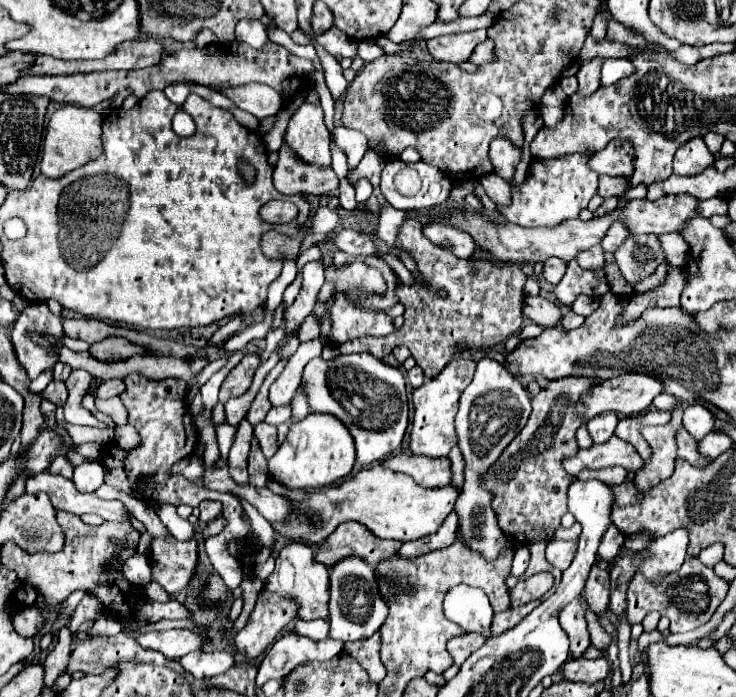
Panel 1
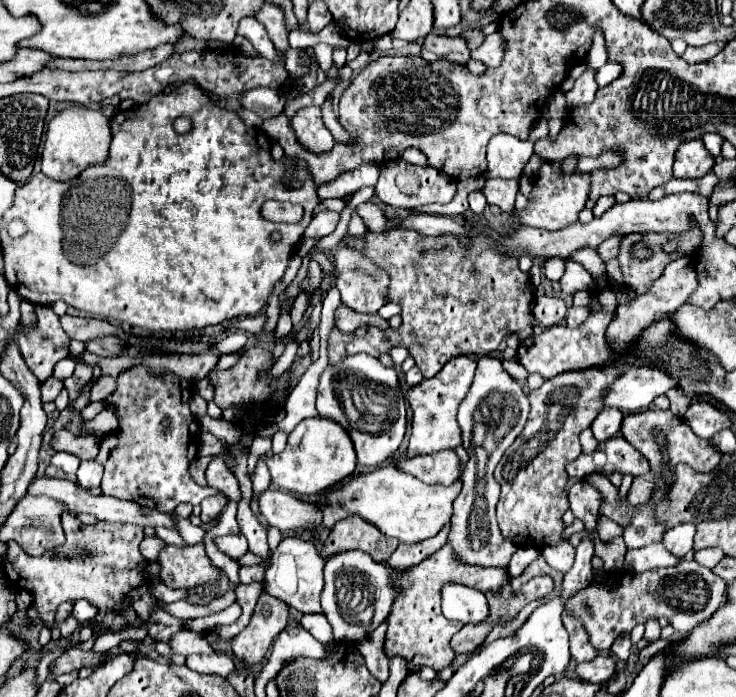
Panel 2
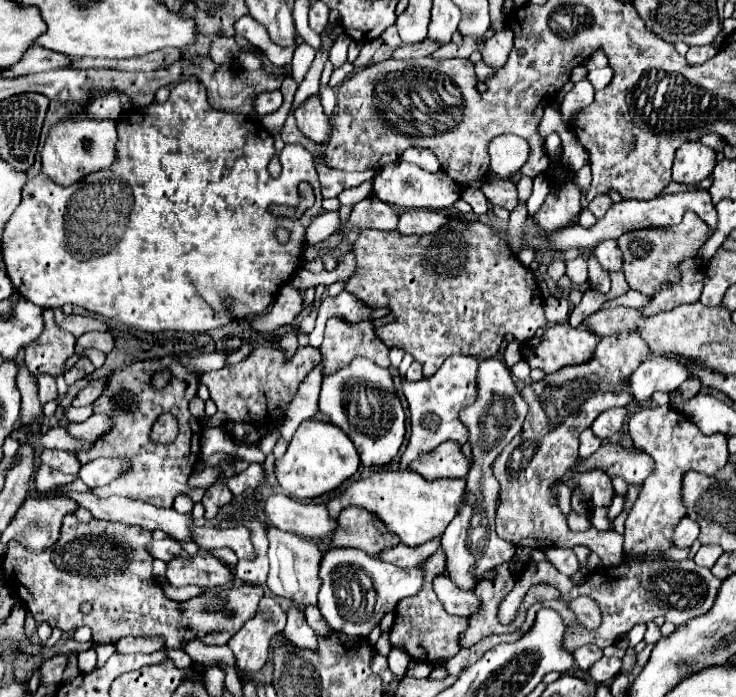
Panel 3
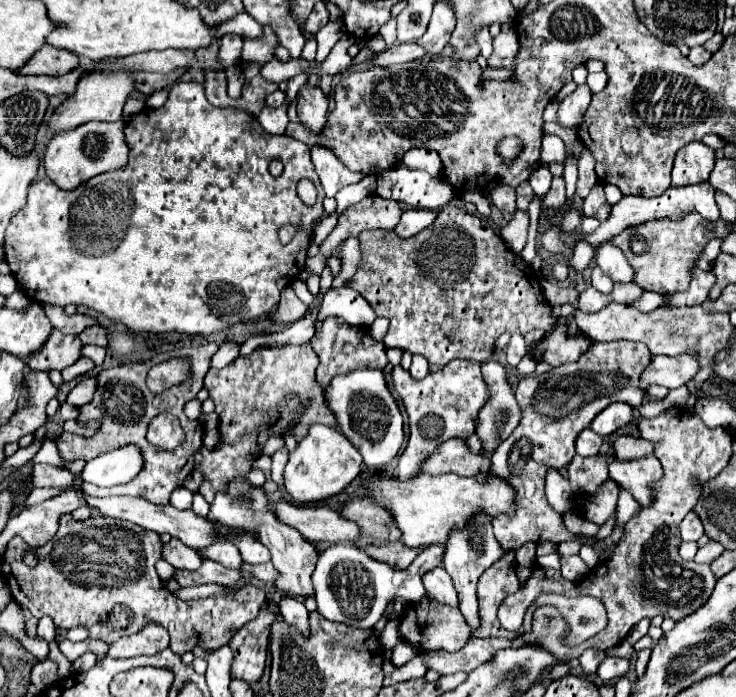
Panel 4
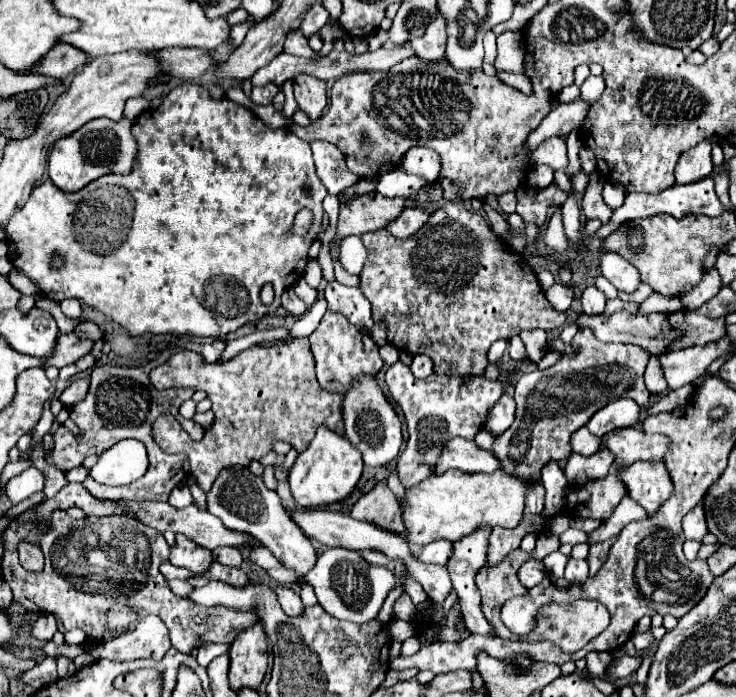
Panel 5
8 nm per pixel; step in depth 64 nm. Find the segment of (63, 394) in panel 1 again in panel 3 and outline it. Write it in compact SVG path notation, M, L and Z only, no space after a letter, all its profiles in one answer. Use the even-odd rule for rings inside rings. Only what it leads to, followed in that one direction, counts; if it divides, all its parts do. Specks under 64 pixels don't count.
M36 376L38 380L38 398L40 398L40 404L44 406L48 400L56 400L58 398L58 390L56 390L56 382L52 376Z

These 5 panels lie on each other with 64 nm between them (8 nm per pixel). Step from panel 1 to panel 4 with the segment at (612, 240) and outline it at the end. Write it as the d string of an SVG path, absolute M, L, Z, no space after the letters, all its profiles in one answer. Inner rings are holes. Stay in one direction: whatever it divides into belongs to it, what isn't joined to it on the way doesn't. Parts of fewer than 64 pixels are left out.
M606 242L604 246L598 248L596 254L596 264L602 268L602 272L612 280L612 282L620 282L620 284L630 284L634 278L634 270L628 264L626 256L620 252L620 248L616 248L614 244Z

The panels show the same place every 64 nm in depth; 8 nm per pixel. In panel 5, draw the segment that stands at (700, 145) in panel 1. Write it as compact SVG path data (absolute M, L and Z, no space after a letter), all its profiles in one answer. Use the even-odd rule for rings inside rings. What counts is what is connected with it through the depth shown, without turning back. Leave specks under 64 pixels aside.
M702 140L694 148L686 150L676 164L676 184L690 184L692 180L702 180L708 176L714 168L710 150L712 144L708 140Z

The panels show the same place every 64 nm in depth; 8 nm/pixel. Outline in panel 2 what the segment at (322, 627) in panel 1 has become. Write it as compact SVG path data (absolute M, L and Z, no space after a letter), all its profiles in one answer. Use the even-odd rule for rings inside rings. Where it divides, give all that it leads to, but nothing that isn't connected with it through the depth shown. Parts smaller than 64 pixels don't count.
M304 614L300 622L302 622L302 626L304 626L316 640L320 640L320 642L324 642L324 644L328 644L330 640L334 640L332 628L330 628L330 624L328 624L328 620L326 620L324 614Z

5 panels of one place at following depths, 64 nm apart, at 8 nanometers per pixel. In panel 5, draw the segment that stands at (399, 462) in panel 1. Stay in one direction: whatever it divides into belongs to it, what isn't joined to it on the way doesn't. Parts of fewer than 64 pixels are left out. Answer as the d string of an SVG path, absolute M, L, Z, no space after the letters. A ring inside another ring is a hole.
M452 438L444 446L444 456L440 464L436 464L436 474L444 474L446 470L462 470L462 472L496 472L502 462L494 456L492 450L478 448L474 440Z

